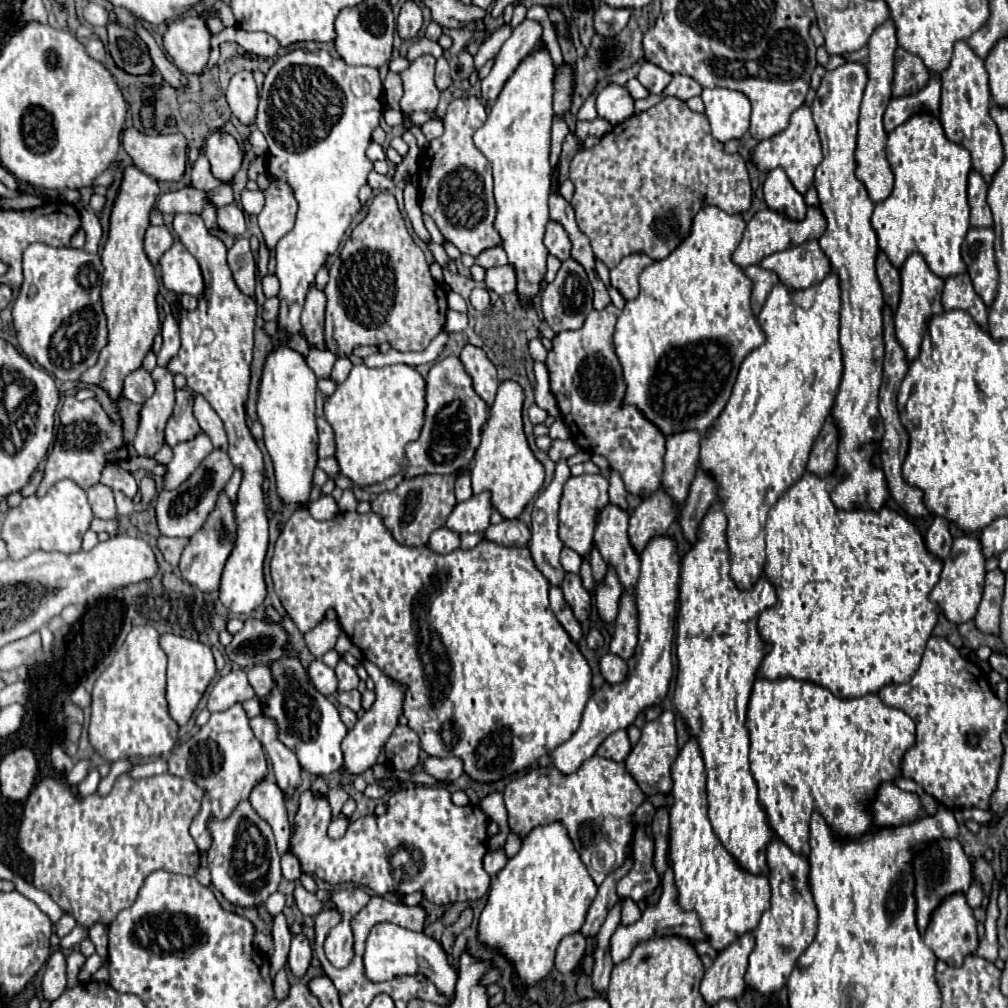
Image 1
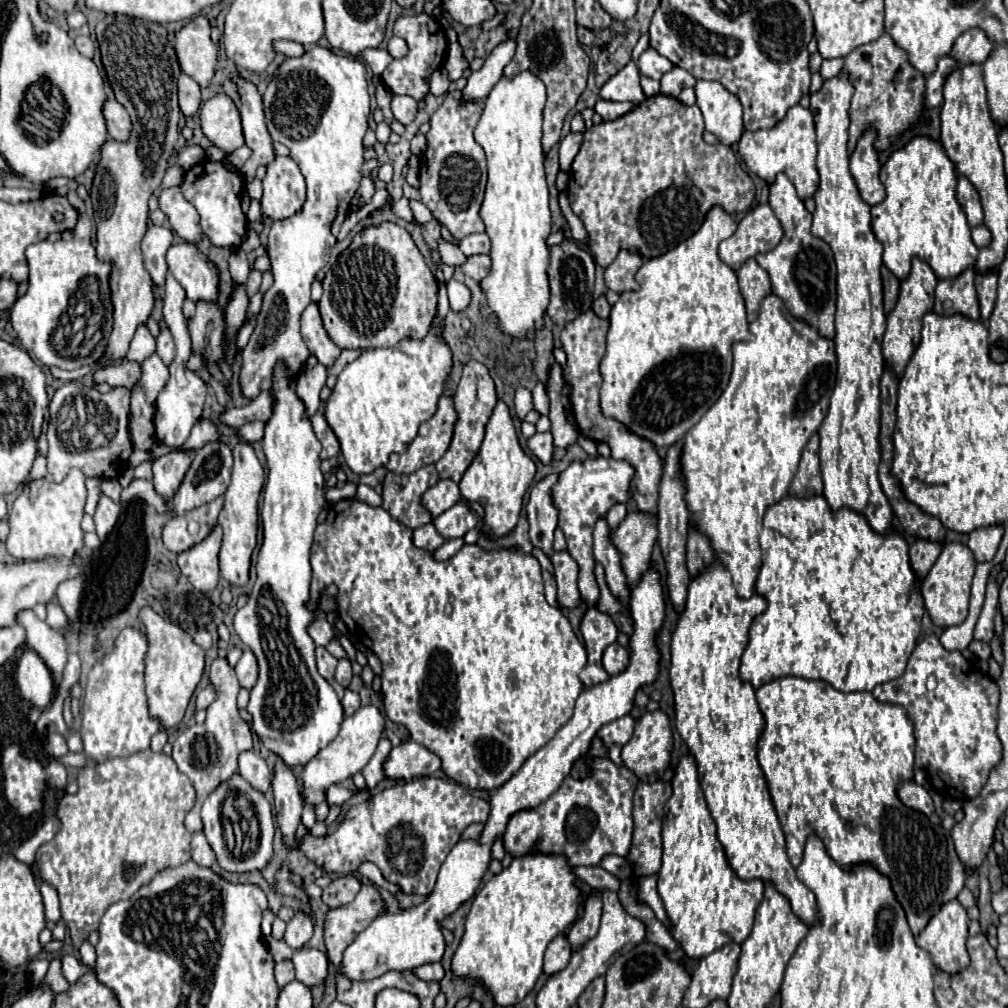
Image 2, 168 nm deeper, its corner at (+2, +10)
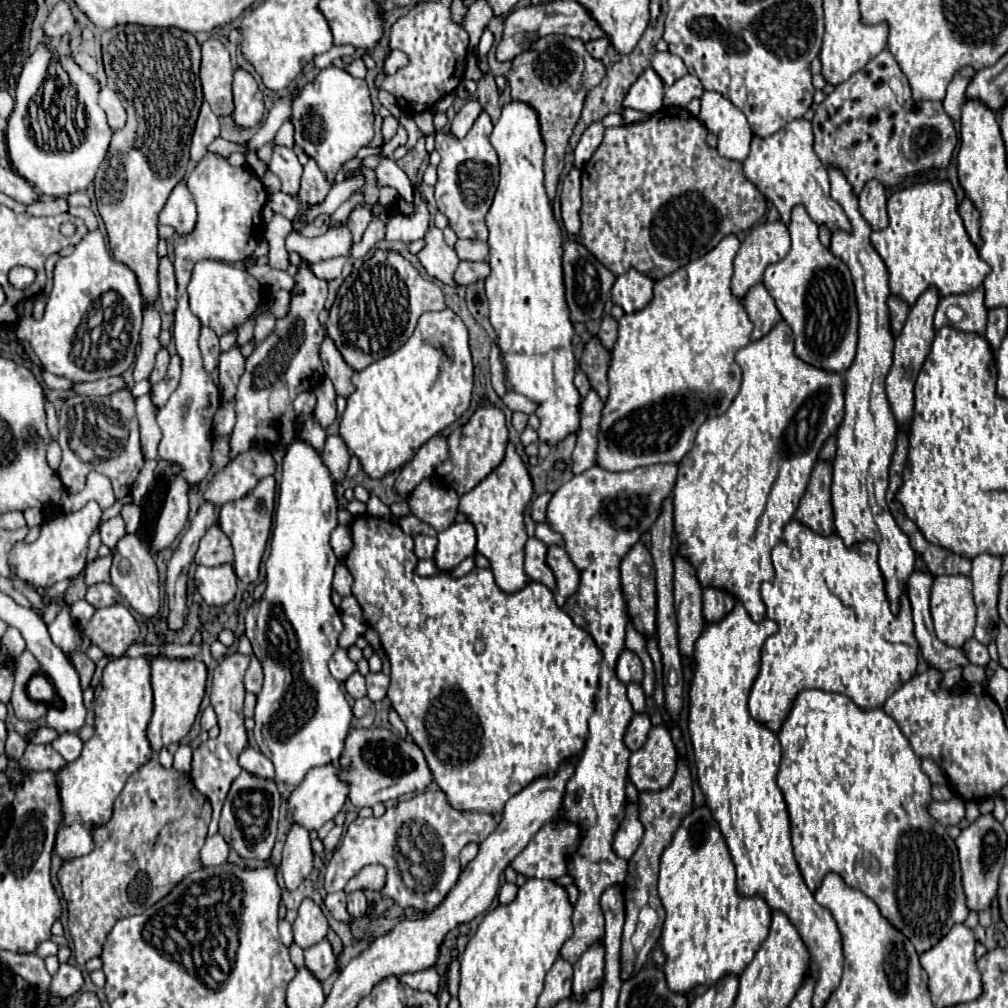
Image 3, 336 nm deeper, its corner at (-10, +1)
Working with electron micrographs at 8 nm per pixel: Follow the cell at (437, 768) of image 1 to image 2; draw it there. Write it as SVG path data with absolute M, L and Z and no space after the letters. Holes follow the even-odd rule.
M414 740L400 742L390 750L390 756L384 762L384 778L390 780L410 780L430 776L440 770L440 758L426 750Z

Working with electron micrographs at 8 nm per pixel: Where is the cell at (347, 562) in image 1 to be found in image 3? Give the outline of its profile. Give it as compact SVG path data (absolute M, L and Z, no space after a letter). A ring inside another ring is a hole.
M368 513L356 515L350 523L352 531L352 549L340 559L350 575L354 577L352 585L352 595L358 599L364 621L368 627L376 629L380 635L382 649L386 651L390 659L390 689L388 689L388 699L392 701L394 709L398 711L400 719L404 721L408 733L412 735L414 743L424 751L426 761L432 769L434 781L440 785L440 789L446 793L448 801L452 807L460 811L486 811L486 813L500 813L504 809L504 803L522 791L530 781L542 775L552 775L558 765L566 757L578 757L578 753L584 749L584 741L588 737L588 717L592 713L592 697L596 693L598 685L598 671L602 663L602 653L584 633L584 629L576 627L574 621L564 613L556 601L554 593L538 581L528 581L528 585L516 593L504 593L496 581L492 569L480 569L474 567L468 575L464 577L452 577L452 575L436 575L436 577L420 577L416 573L418 557L414 555L414 539L404 535L404 531L386 519L372 517Z

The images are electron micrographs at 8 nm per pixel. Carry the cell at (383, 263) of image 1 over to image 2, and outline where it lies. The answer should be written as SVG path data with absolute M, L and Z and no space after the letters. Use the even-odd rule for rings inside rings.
M384 222L378 228L362 230L348 246L348 250L340 254L338 262L326 272L322 286L324 286L324 294L322 294L322 300L318 302L320 316L328 336L342 350L344 348L352 348L352 350L392 348L406 336L424 338L436 314L438 282L432 276L430 268L426 266L418 248L414 246L410 234L392 222Z

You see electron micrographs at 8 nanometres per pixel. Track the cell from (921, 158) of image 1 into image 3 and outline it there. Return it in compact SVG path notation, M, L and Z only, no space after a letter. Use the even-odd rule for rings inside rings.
M930 179L896 189L888 197L888 217L888 227L874 231L870 241L890 271L890 291L906 303L912 305L930 285L936 285L944 297L968 293L990 273L990 265L980 257L964 229L956 193L948 179Z

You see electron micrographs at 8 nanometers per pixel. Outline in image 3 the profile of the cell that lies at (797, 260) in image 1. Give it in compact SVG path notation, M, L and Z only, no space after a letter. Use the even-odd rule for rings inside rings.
M796 205L792 209L792 219L788 223L788 231L792 235L792 249L782 261L766 267L764 285L770 291L770 295L774 297L782 319L792 327L796 355L820 369L844 373L856 355L856 329L858 329L858 311L856 311L854 285L852 285L850 271L840 257L832 255L830 249L820 243L818 225L810 219L804 205Z

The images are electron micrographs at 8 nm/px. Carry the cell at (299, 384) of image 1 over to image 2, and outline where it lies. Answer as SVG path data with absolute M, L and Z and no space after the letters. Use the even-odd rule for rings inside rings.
M278 362L276 366L276 380L272 390L278 398L278 404L272 418L266 422L266 432L262 440L268 464L268 480L264 486L264 502L260 510L264 542L256 560L254 588L246 606L242 606L234 616L234 630L258 660L258 682L250 690L250 702L246 706L252 716L252 730L260 736L262 744L270 752L274 752L280 760L284 760L284 764L294 768L298 764L304 766L306 762L310 762L324 746L328 746L336 738L344 714L334 688L316 670L316 644L308 634L308 624L312 624L314 620L314 610L308 608L312 580L312 568L308 558L314 530L318 524L316 518L324 508L328 508L328 502L324 498L324 476L320 470L320 442L312 430L310 420L304 416L302 402L294 394L294 378L286 376L282 362Z

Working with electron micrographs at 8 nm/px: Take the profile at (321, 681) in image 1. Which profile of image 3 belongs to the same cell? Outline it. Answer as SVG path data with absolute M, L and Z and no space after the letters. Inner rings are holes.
M336 649L330 659L330 673L338 683L344 683L356 671L356 663L352 663L344 649Z

